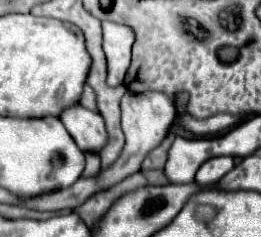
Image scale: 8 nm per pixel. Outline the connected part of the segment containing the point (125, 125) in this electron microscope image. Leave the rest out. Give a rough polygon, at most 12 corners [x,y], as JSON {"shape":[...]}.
{"shape":[[160,92],[122,98],[126,148],[98,176],[22,206],[74,210],[108,190],[168,134],[174,102]]}

